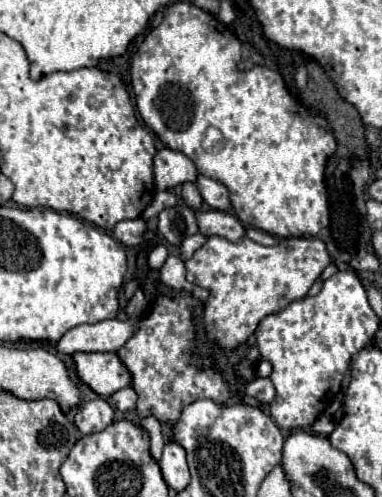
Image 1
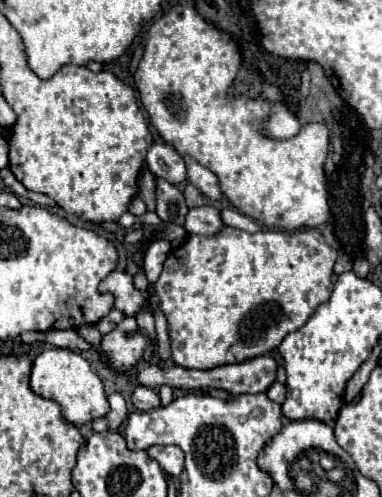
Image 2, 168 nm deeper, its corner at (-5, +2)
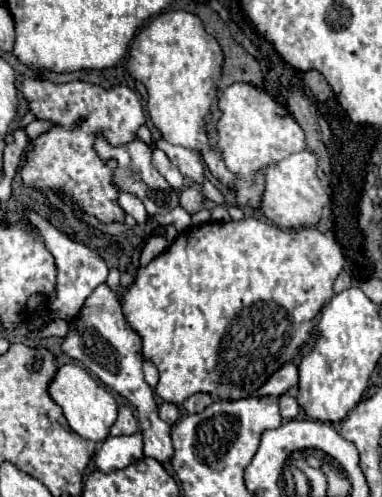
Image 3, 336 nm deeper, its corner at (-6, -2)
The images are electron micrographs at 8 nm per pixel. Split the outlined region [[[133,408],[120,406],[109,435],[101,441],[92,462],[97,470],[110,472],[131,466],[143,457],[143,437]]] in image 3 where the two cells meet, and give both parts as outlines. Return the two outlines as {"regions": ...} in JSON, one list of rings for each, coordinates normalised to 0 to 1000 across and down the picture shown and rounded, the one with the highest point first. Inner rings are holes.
{"regions":[[[[314,817],[298,853],[288,859],[288,877],[317,877],[353,873],[364,867],[359,839],[351,837],[348,821],[340,817]]],[[[372,869],[353,873],[288,877],[264,887],[241,930],[254,946],[288,950],[343,938],[374,920]]]]}

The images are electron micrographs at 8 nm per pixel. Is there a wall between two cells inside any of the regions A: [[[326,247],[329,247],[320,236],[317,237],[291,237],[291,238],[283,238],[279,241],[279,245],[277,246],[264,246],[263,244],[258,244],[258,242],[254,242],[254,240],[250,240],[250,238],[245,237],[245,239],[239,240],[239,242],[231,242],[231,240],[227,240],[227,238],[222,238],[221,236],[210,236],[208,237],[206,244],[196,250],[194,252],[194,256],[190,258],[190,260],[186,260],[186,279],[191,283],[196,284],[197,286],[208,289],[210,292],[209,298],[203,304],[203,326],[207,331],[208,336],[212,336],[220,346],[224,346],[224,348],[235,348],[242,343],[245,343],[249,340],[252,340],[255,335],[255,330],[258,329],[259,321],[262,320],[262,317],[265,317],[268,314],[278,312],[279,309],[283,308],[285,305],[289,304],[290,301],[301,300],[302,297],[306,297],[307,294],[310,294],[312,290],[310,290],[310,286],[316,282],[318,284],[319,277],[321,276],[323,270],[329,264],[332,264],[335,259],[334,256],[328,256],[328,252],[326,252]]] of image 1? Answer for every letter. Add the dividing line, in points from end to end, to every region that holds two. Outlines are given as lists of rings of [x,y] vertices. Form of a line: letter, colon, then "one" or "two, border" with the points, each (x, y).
A: one

